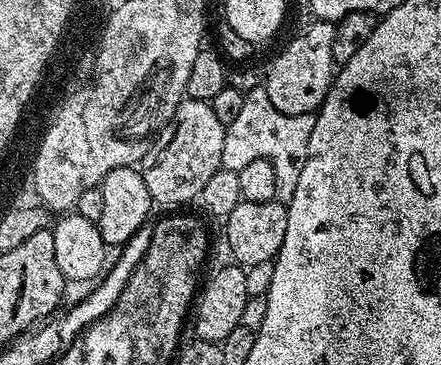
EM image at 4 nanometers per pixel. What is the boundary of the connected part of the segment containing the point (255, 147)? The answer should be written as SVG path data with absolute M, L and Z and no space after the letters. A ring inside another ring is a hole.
M264 87L248 90L239 116L225 127L221 168L237 173L255 159L267 159L267 163L275 167L275 198L287 203L295 195L295 183L299 183L303 163L307 163L311 131L315 131L314 114L283 115L283 111L278 111L271 99L267 99Z

